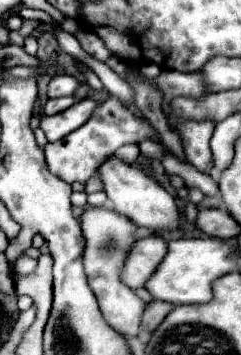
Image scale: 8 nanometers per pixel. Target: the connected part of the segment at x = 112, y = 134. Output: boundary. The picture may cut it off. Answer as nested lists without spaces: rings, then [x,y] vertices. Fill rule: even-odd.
[[[111,96],[97,106],[93,116],[89,118],[87,124],[81,126],[81,130],[75,130],[69,136],[45,146],[47,168],[51,170],[51,174],[55,174],[57,178],[61,178],[69,184],[71,182],[87,182],[97,172],[99,164],[109,154],[113,154],[119,146],[137,144],[141,138],[151,138],[153,132],[155,130],[149,122],[137,120],[115,96]]]

